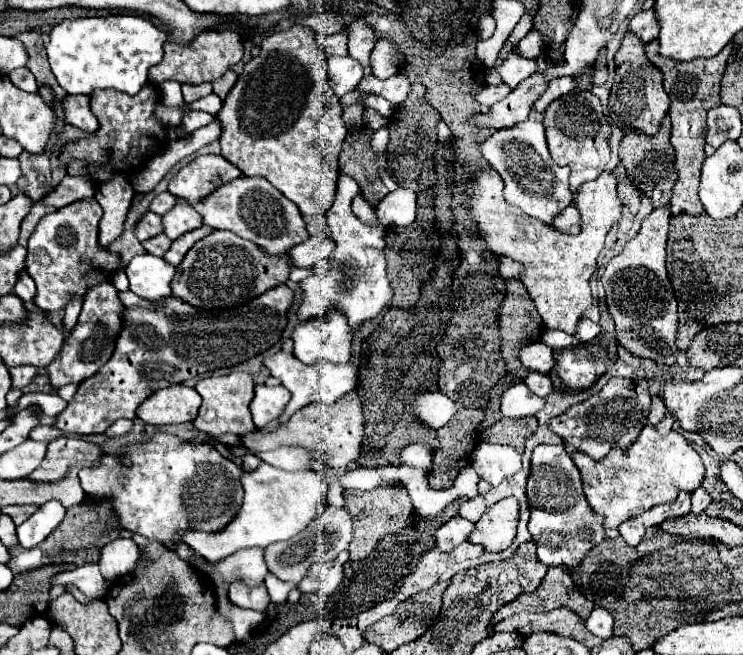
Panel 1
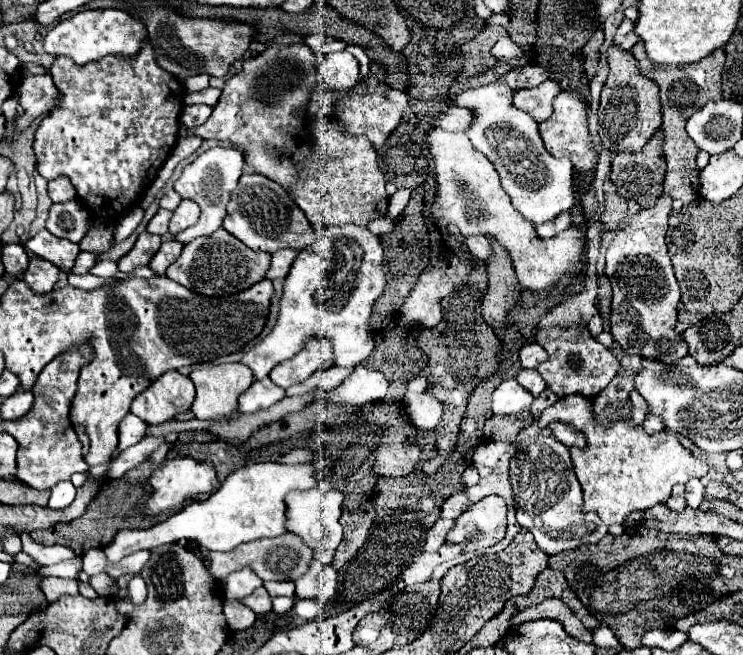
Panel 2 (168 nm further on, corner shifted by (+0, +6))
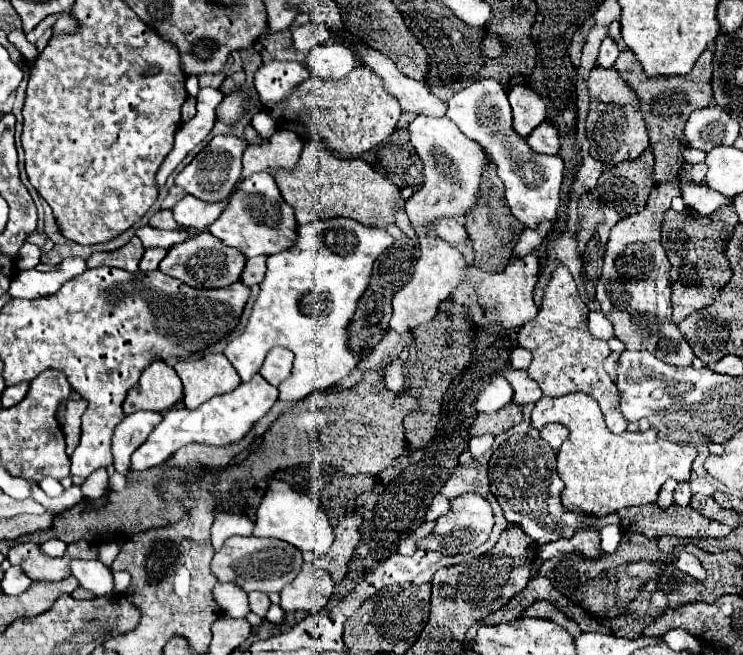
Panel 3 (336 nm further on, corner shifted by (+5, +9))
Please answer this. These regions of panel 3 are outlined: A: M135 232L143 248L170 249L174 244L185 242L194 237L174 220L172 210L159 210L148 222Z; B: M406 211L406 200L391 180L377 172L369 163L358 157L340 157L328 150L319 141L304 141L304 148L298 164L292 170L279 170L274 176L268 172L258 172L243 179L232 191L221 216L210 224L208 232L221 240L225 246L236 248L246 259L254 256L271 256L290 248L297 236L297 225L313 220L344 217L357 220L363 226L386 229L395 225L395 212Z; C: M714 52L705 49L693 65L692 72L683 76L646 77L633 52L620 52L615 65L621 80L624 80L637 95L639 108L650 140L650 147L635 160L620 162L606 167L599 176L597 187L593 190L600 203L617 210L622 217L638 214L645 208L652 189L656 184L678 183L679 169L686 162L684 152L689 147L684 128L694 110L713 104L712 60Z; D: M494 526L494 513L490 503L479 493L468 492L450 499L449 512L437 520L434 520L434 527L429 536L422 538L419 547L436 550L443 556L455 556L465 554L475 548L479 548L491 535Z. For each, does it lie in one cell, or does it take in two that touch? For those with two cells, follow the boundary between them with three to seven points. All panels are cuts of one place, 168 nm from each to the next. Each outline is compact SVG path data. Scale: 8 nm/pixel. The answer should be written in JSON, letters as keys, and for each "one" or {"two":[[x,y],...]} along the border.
{"A":{"two":[[147,225],[163,231],[183,229]]},"B":{"two":[[274,176],[273,178],[280,196],[292,209],[297,224]]},"C":{"two":[[650,147],[654,160],[651,175],[656,183]]},"D":"one"}

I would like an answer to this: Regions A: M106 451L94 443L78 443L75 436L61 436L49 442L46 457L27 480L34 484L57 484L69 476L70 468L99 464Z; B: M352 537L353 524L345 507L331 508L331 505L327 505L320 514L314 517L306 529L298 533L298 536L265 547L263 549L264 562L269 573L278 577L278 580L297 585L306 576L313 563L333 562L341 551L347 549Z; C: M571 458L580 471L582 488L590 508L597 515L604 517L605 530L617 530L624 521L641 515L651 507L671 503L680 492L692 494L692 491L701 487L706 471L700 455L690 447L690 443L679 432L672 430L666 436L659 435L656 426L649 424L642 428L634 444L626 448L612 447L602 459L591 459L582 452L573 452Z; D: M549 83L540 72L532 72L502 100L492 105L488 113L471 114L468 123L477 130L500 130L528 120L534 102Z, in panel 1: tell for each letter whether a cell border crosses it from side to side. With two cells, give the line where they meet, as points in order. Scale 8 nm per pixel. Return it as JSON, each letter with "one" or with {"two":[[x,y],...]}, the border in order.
{"A":"one","B":"one","C":"one","D":"one"}

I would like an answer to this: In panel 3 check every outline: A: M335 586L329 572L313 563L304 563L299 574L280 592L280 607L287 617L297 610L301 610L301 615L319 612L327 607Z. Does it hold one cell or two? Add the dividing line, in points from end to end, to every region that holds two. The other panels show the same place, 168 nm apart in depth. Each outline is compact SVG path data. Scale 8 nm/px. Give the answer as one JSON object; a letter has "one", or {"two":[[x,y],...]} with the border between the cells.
{"A":"one"}

